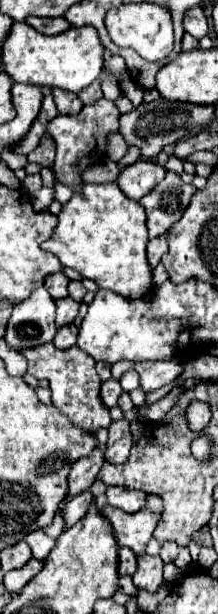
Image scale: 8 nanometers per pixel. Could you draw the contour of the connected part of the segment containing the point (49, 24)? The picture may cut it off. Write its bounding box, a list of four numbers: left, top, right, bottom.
[26,17,70,35]

